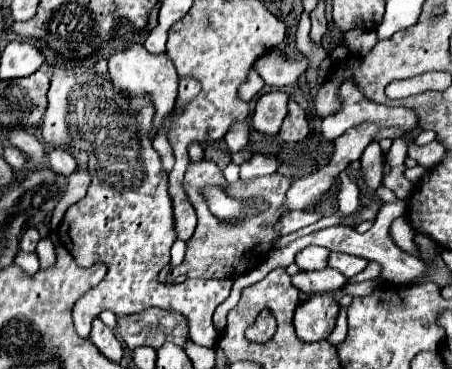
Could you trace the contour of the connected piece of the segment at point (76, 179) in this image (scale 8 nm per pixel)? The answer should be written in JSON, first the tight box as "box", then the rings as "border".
{"box":[50,170,90,230],"border":[[[76,170],[70,178],[68,178],[68,186],[58,202],[58,206],[54,208],[54,214],[52,214],[52,220],[50,220],[50,228],[52,230],[58,230],[58,224],[60,220],[64,218],[64,212],[68,210],[68,206],[72,206],[76,200],[80,200],[84,194],[86,194],[86,188],[90,184],[90,174],[88,170]]]}

